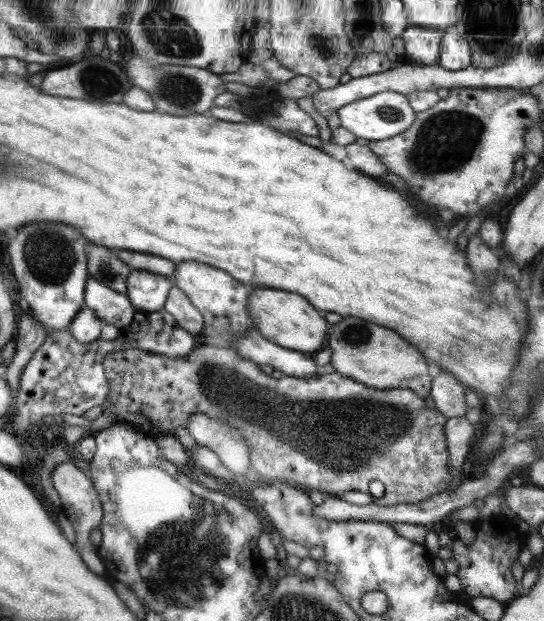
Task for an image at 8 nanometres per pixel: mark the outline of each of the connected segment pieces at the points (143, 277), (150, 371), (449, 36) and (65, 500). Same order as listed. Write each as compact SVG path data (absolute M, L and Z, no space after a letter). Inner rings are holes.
M134 270L128 277L126 294L136 310L156 312L165 307L173 285L174 280L168 276Z
M212 342L192 348L184 358L170 358L140 348L110 351L103 356L102 365L110 383L110 394L102 400L101 415L108 413L113 419L112 424L130 423L136 431L154 438L166 433L174 434L174 429L178 427L187 427L194 413L204 413L218 421L234 424L232 427L240 429L244 441L248 443L249 464L262 480L284 481L310 491L322 490L324 495L341 494L348 490L370 494L370 482L380 480L385 492L380 498L373 497L377 506L417 504L447 491L452 482L444 428L447 418L438 409L428 408L424 399L412 389L372 390L336 371L324 375L312 374L308 378L282 375L282 378L274 380L255 362L242 358L236 349ZM266 428L278 436L286 436L286 442L290 442L296 450L270 434Z
M455 26L445 30L441 45L439 66L445 70L461 70L471 66L471 49L466 40L463 40L456 32Z
M70 462L60 463L54 468L51 476L53 485L62 501L61 507L76 532L76 548L79 550L83 562L94 574L100 577L105 576L107 571L103 564L104 560L100 558L98 548L89 540L92 530L100 527L103 520L103 510L100 499L98 499L98 491L94 488L92 479L90 479L88 473L80 470L74 463Z

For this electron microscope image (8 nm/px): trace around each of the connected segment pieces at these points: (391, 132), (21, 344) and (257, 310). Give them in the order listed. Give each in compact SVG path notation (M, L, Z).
M380 92L369 98L346 104L337 109L342 128L346 128L357 136L368 141L386 140L406 130L415 120L414 109L408 98L396 92Z
M26 308L19 318L18 332L14 340L16 342L15 355L5 373L5 381L10 386L14 397L18 388L20 388L22 370L26 368L26 364L30 362L34 352L42 346L42 342L46 340L48 334L48 330L40 322L36 322L32 312L26 310Z
M258 288L258 290L252 290L248 298L248 313L266 340L288 350L300 351L304 354L314 354L314 352L318 353L322 350L322 344L328 335L328 322L302 296L288 294L282 290Z

